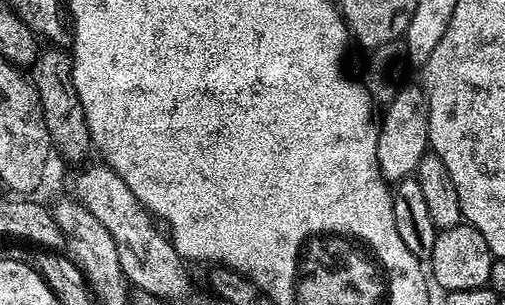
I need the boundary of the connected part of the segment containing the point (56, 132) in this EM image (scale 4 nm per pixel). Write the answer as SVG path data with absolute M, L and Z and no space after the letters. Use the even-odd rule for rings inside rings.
M44 46L29 68L29 78L35 84L35 92L41 101L45 129L49 129L51 134L52 148L69 159L79 159L87 150L90 152L93 144L81 97L77 97L77 85L73 85L71 55L64 48Z

